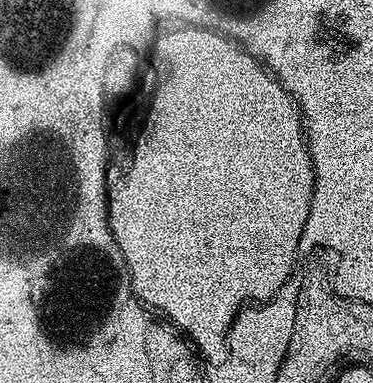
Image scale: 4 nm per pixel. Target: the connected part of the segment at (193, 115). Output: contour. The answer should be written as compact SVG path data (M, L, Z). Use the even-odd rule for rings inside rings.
M182 30L182 34L170 34L170 38L162 38L158 42L158 58L162 58L162 70L166 70L166 82L162 82L162 90L158 90L158 102L154 102L154 110L150 110L150 126L146 126L146 134L138 138L129 147L130 155L118 163L106 167L106 213L110 231L122 253L126 270L130 273L130 286L138 301L151 311L163 314L169 325L181 332L188 330L192 336L191 347L209 364L228 360L228 350L223 345L223 331L226 325L234 322L237 309L242 299L266 297L277 289L278 283L288 280L297 260L297 248L301 233L308 220L308 212L312 208L314 195L314 165L310 155L310 145L306 142L306 133L298 130L298 114L294 114L294 106L290 106L290 98L246 58L246 54L238 54L234 46L226 46L222 38L214 38L214 34L202 34L202 30Z

